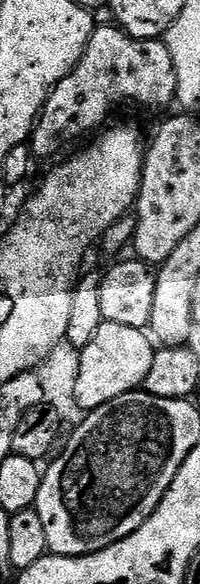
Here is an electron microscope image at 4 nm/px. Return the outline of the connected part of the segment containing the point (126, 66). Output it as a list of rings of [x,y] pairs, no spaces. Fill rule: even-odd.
[[[116,26],[94,27],[83,58],[50,91],[45,109],[37,117],[31,137],[32,155],[53,156],[64,144],[84,141],[90,134],[104,129],[105,119],[116,104],[165,108],[176,99],[175,62],[171,62],[164,39],[140,40]]]

